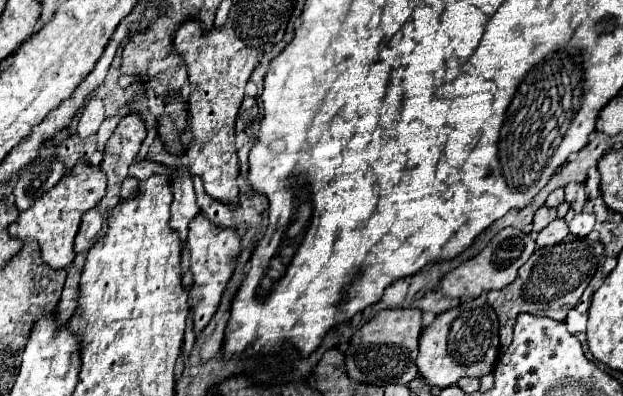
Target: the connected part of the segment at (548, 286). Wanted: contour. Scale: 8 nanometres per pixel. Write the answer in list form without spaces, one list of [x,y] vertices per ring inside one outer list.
[[[574,237],[560,241],[552,247],[536,249],[534,255],[522,265],[518,277],[504,289],[496,289],[488,293],[488,303],[494,307],[500,319],[500,349],[506,351],[512,341],[512,327],[518,313],[530,313],[536,317],[550,317],[556,321],[564,321],[568,311],[576,307],[584,289],[588,287],[592,275],[598,269],[602,257],[602,243],[592,241],[588,237]]]

